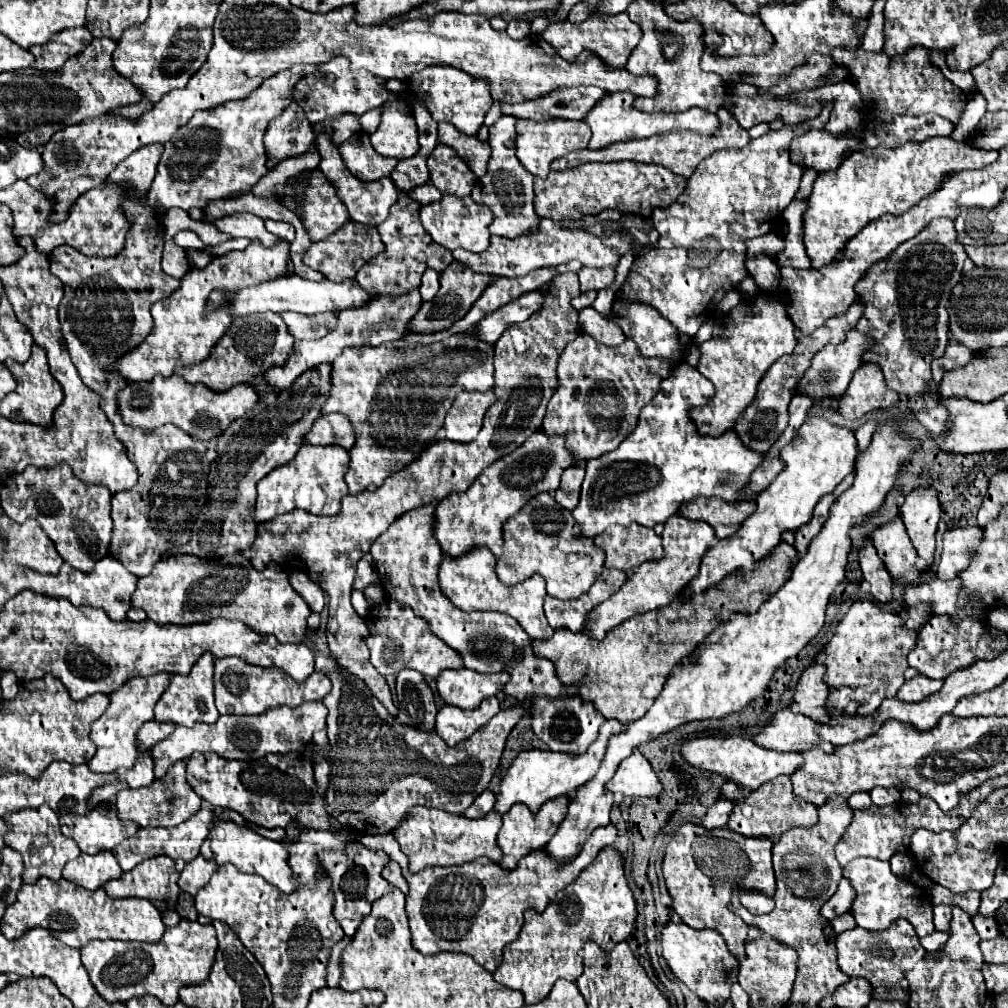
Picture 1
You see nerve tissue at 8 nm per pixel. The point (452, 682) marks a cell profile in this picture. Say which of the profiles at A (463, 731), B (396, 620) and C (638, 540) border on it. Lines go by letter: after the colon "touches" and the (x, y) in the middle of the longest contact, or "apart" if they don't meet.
A: touches (469, 709)
B: touches (447, 669)
C: apart

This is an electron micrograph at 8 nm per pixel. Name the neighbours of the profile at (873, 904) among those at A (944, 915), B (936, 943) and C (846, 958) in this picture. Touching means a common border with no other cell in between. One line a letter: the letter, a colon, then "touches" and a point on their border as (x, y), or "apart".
A: touches (933, 918)
B: touches (928, 934)
C: touches (890, 925)

